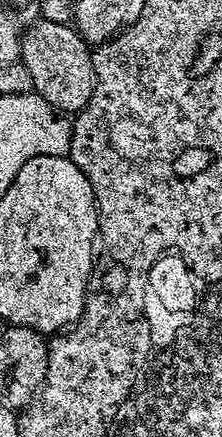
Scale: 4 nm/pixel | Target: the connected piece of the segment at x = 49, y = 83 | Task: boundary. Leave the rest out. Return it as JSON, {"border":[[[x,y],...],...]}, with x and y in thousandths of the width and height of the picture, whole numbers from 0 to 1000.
{"border":[[[185,41],[108,73],[90,94],[86,142],[135,158],[144,208],[275,259],[365,254],[414,229],[432,169],[414,156],[414,117],[338,59]]]}

